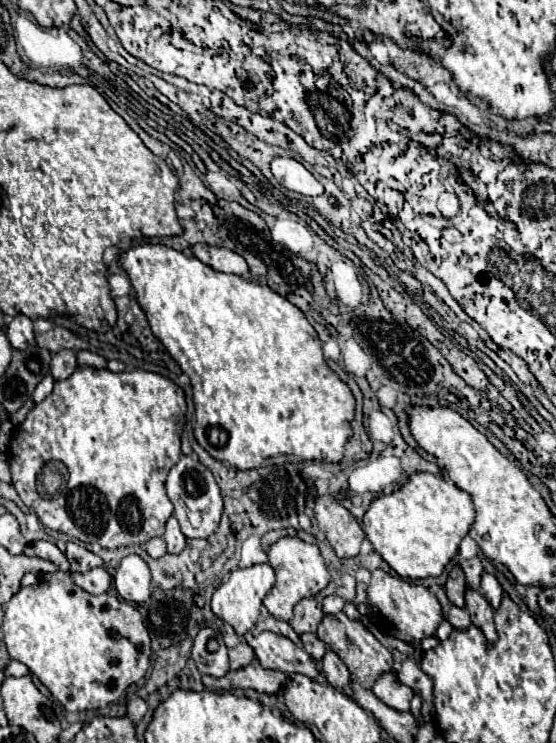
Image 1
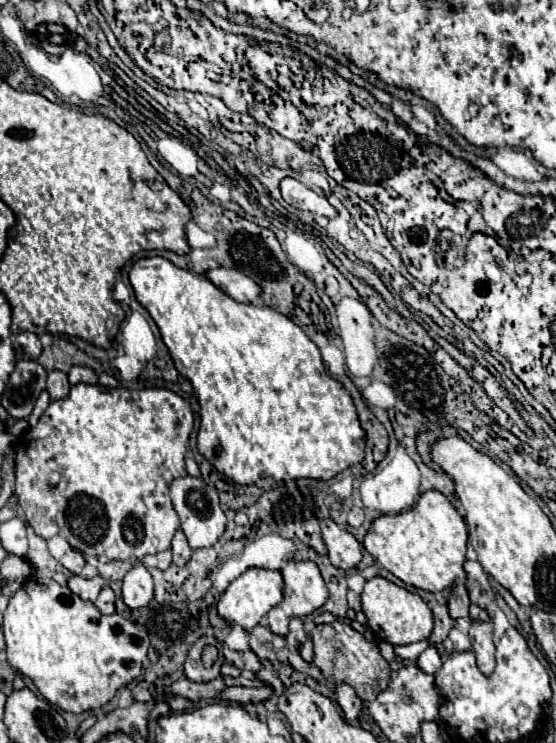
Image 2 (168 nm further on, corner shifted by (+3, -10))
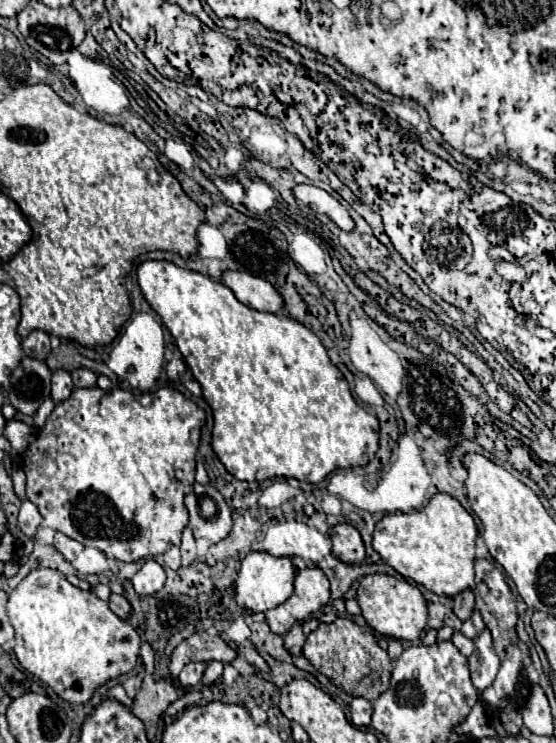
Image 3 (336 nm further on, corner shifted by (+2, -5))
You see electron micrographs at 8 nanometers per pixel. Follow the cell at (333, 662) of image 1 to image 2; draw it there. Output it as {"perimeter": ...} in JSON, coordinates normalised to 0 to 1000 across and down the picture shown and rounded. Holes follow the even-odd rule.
{"perimeter":[[[606,921],[603,923],[603,942],[606,942],[606,948],[617,953],[617,958],[621,958],[621,966],[628,969],[628,972],[638,972],[642,969],[642,964],[646,964],[646,958],[649,958],[649,950],[653,950],[653,945],[646,942],[646,937],[638,934],[638,929],[628,923],[628,921]]]}

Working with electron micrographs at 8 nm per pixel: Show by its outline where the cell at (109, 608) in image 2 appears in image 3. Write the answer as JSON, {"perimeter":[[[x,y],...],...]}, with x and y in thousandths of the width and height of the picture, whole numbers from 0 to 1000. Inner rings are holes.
{"perimeter":[[[209,798],[198,801],[198,820],[201,820],[216,833],[230,833],[234,825],[237,825],[237,814],[234,814],[219,801],[209,801]]]}

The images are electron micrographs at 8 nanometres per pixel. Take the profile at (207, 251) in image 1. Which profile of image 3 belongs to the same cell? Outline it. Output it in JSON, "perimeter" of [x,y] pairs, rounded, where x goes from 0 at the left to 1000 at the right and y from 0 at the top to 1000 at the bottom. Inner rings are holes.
{"perimeter":[[[406,365],[399,376],[439,410],[460,419],[504,421],[504,416],[511,413],[507,397],[478,376],[428,365]]]}

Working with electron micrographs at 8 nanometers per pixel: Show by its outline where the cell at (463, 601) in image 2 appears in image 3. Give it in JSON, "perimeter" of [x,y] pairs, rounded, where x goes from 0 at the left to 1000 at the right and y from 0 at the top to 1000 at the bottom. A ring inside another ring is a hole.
{"perimeter":[[[831,795],[827,801],[817,803],[817,825],[827,836],[838,836],[853,822],[853,798],[849,795]]]}

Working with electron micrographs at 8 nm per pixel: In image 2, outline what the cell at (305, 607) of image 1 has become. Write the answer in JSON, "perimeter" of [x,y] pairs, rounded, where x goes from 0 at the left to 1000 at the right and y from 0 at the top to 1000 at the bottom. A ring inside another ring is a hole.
{"perimeter":[[[527,832],[523,834],[520,853],[513,856],[513,861],[516,861],[516,869],[520,872],[538,872],[541,867],[549,867],[552,853],[549,853],[549,843],[545,843],[545,834],[541,832]]]}

